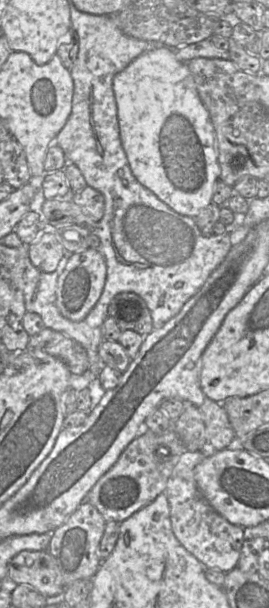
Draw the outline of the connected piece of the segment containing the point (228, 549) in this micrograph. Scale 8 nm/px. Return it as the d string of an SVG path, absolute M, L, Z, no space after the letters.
M207 451L182 453L162 493L166 494L169 501L172 531L181 545L204 567L227 573L238 564L244 540L244 528L227 521L205 500L199 491L194 470L206 456Z

